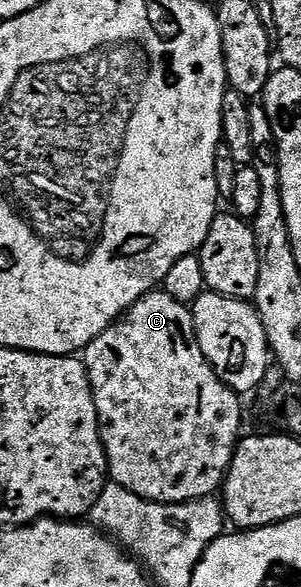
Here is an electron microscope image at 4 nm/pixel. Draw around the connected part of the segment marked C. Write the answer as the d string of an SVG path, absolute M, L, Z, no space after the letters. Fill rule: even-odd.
M163 289L150 291L135 306L129 308L116 323L112 323L103 334L95 337L95 341L89 343L83 352L83 362L93 390L97 420L101 426L101 444L105 447L105 460L109 463L108 474L112 482L123 485L131 493L156 503L189 503L193 499L208 499L224 484L225 474L229 472L233 460L233 451L237 448L239 436L242 434L242 400L236 391L231 390L213 372L203 349L199 349L199 341L193 328L193 312L186 304L175 301L175 297L171 297Z

